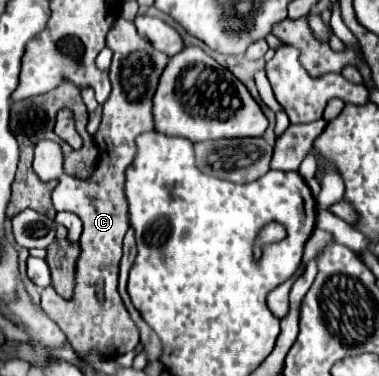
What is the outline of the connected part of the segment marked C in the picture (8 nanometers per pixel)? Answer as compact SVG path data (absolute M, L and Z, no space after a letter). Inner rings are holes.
M117 19L115 25L111 27L111 31L107 33L107 47L113 51L113 61L111 61L111 97L107 99L107 103L103 105L103 119L99 125L99 131L93 135L95 145L99 149L99 161L95 167L95 173L89 177L89 181L81 181L81 179L73 179L69 175L63 175L63 153L59 143L55 141L39 141L35 145L35 161L33 161L33 169L39 175L39 179L43 181L51 181L59 177L59 185L53 189L53 207L57 211L71 211L75 215L81 217L83 221L83 233L79 239L81 245L81 257L77 261L77 289L71 301L63 299L53 287L45 287L41 291L41 307L49 313L49 317L53 317L59 327L67 333L69 345L83 357L89 351L99 351L103 357L115 359L127 351L133 351L139 345L139 331L135 327L135 323L131 321L121 295L117 291L117 273L119 273L119 261L121 261L121 245L123 245L123 237L129 229L129 205L127 205L127 197L125 197L125 171L127 167L133 163L135 159L135 139L141 133L153 131L155 123L153 123L153 93L157 89L157 81L165 69L165 65L169 63L169 57L157 49L153 49L153 45L149 45L149 41L145 41L133 21L125 21L125 19Z

